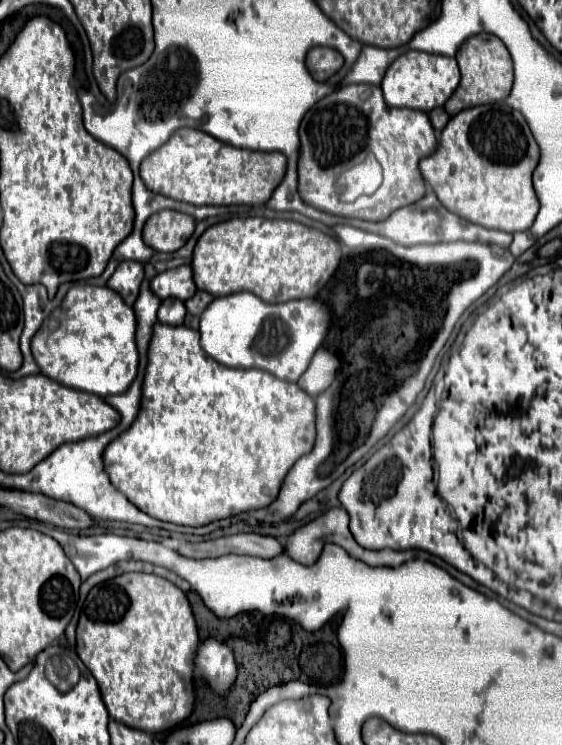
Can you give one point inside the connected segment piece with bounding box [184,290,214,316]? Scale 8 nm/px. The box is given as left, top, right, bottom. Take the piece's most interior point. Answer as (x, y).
(196, 304)

